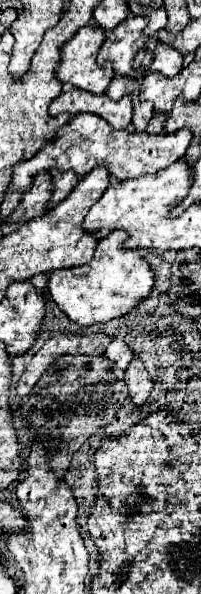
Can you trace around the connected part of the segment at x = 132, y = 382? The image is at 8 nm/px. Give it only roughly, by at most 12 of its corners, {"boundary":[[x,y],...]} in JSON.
{"boundary":[[140,358],[126,368],[130,400],[144,404],[150,394],[150,376]]}

